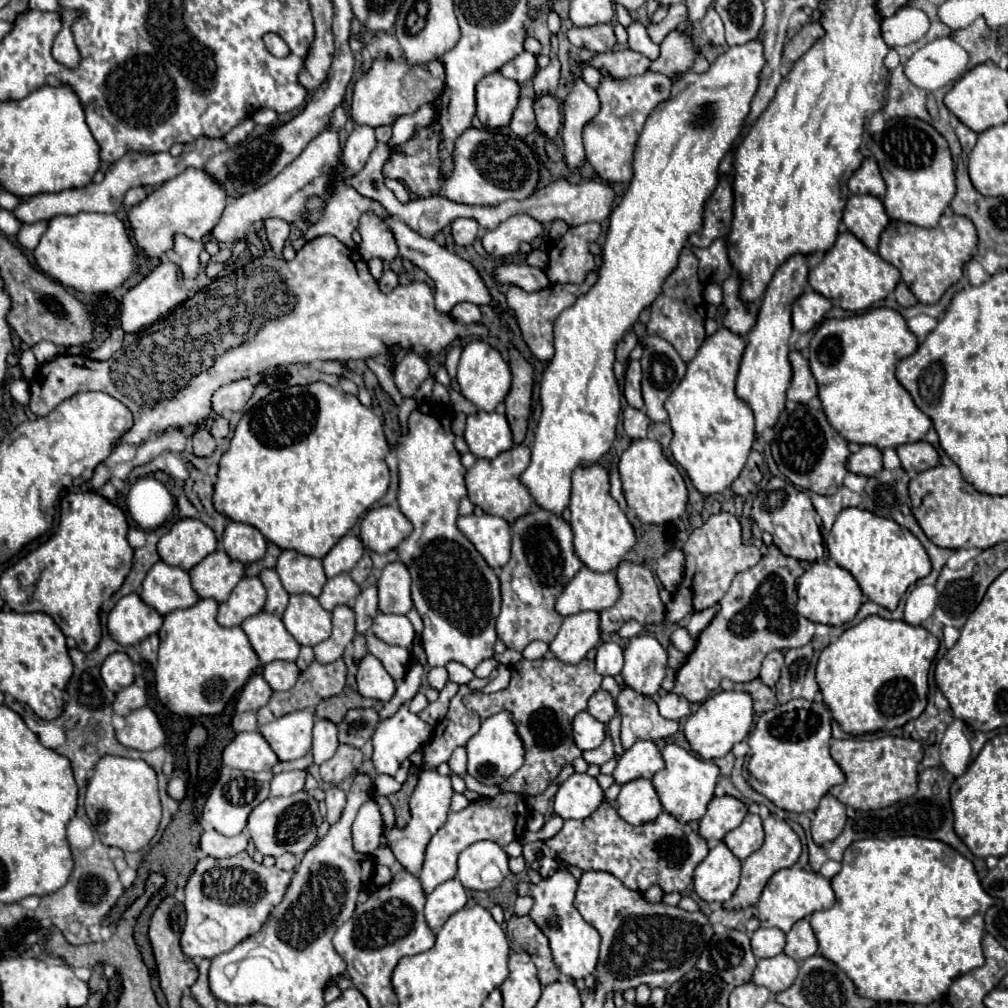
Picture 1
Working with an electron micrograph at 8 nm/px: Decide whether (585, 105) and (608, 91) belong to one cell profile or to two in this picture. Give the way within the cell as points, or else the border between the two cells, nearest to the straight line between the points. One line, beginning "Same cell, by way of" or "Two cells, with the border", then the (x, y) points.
Two cells, with the border (587, 160), (583, 144), (583, 130), (600, 110), (600, 100), (596, 90)

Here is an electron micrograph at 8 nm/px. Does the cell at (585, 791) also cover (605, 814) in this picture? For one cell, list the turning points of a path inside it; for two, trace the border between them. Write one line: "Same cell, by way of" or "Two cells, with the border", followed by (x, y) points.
Two cells, with the border (565, 820), (586, 819), (606, 801)

